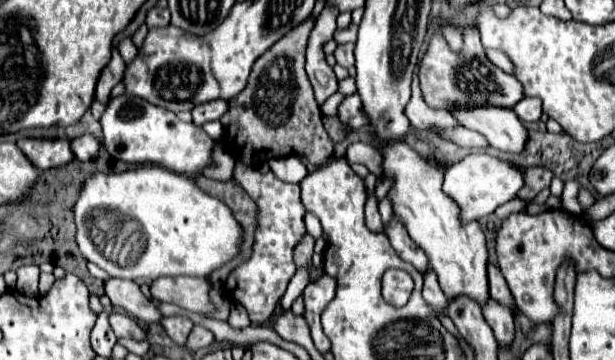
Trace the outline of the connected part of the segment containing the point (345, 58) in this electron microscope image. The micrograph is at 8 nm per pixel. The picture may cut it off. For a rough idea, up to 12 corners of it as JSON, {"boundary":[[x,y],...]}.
{"boundary":[[354,44],[338,46],[334,56],[344,68],[354,66]]}

